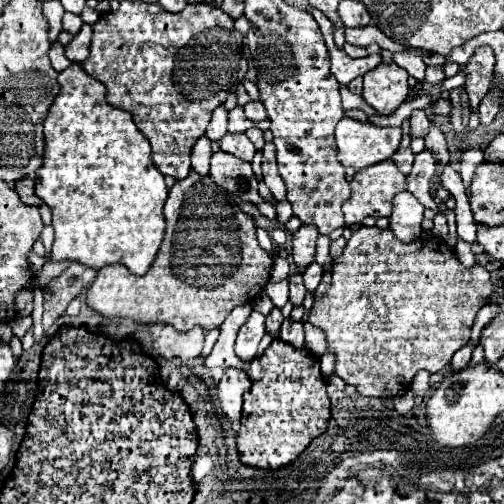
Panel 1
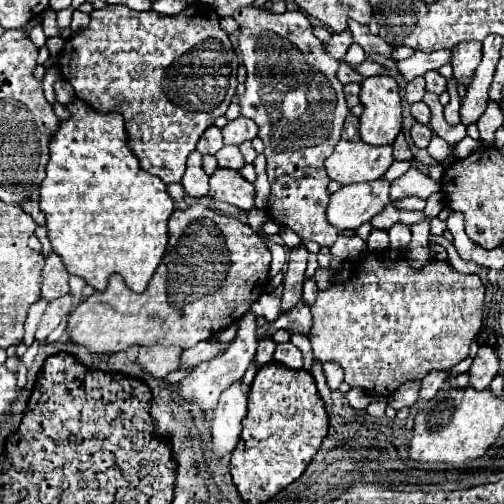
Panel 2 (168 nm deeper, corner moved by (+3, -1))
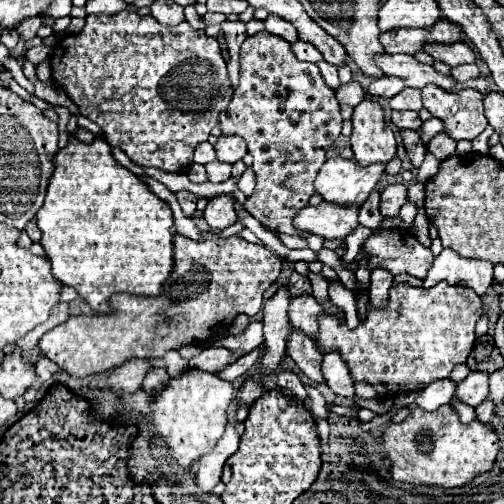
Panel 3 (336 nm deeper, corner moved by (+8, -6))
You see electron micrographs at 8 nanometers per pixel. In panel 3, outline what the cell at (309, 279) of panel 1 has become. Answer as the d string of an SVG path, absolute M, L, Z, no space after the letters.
M296 296L290 302L290 324L292 328L298 328L302 332L306 332L308 336L316 338L316 316L320 314L320 304L314 296Z

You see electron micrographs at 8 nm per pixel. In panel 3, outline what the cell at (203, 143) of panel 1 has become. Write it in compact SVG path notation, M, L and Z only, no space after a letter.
M180 190L180 192L176 192L176 198L178 198L178 202L180 202L182 212L184 212L186 216L192 216L192 214L194 214L194 210L196 210L198 196L196 196L196 194L192 194L192 192L188 192L188 190Z

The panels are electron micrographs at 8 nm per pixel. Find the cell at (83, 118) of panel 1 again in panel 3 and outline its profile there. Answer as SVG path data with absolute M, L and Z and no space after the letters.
M74 132L68 136L68 146L54 156L54 172L48 182L46 200L36 214L36 224L42 230L40 244L52 264L52 274L62 284L72 286L96 312L108 312L106 302L114 292L136 296L160 294L162 282L172 270L174 218L170 206L140 176L114 160L112 146L102 136L96 136L90 144L84 144Z

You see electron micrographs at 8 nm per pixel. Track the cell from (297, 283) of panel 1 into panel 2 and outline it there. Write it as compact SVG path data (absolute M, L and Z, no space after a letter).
M297 303L291 311L283 313L267 331L265 335L259 339L265 339L269 335L273 335L277 329L285 329L289 333L301 333L301 335L309 335L309 327L311 327L311 311L305 303Z

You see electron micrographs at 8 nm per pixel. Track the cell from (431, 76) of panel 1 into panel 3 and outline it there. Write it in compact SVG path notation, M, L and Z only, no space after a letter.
M436 84L422 88L424 108L434 118L444 120L444 132L454 140L474 140L488 126L483 98L474 88L460 92L444 92L442 88L436 88Z

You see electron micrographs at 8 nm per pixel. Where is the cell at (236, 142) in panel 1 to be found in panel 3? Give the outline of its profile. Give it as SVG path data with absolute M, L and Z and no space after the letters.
M214 160L210 164L206 164L206 172L208 172L208 180L218 184L218 182L224 182L230 178L230 170L232 170L232 164L228 162L220 162L220 160Z

